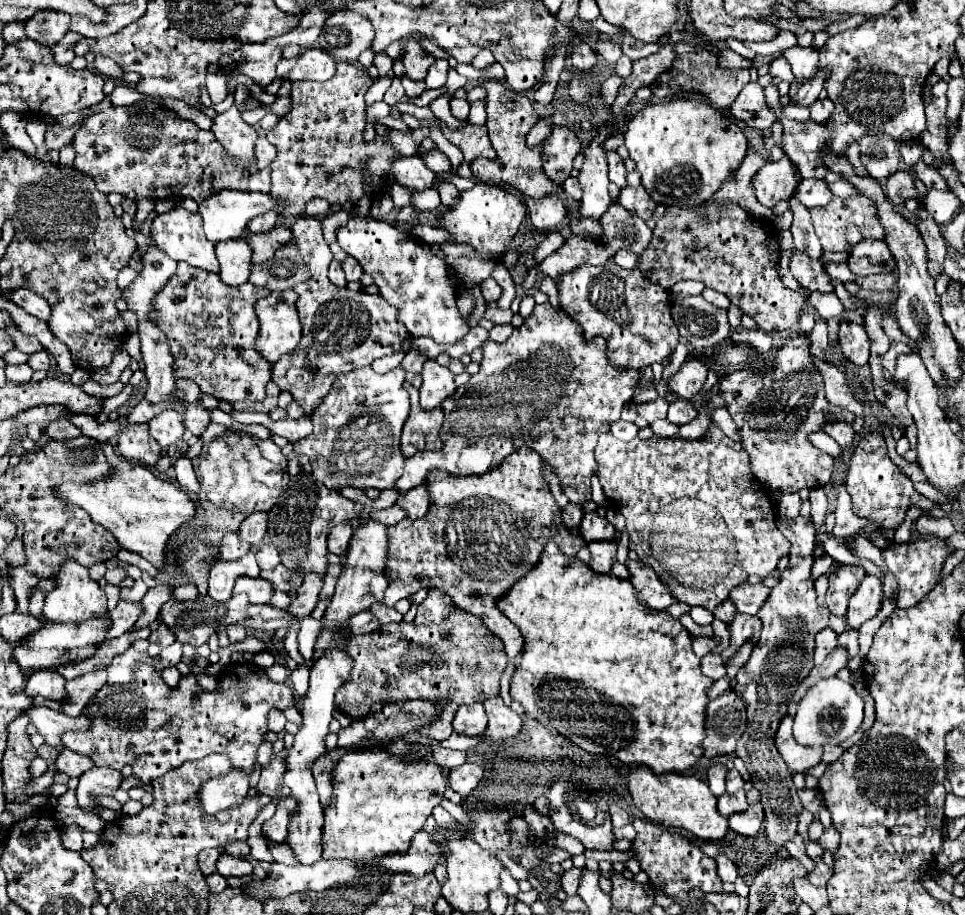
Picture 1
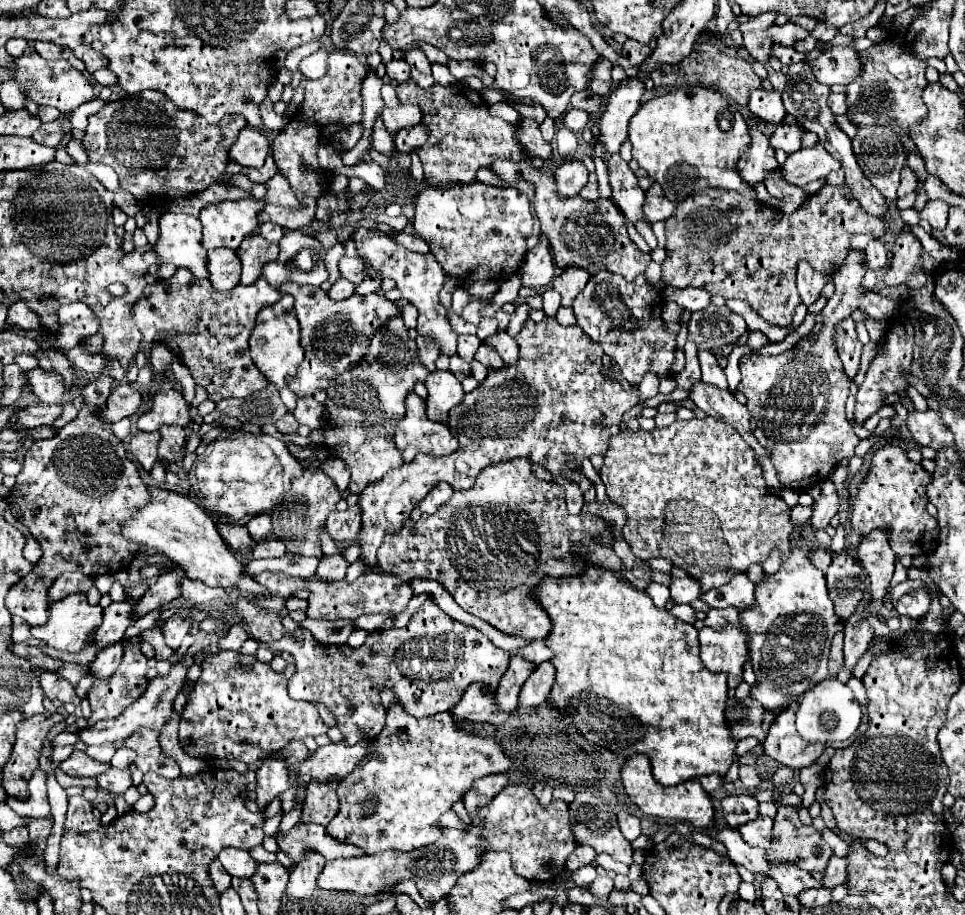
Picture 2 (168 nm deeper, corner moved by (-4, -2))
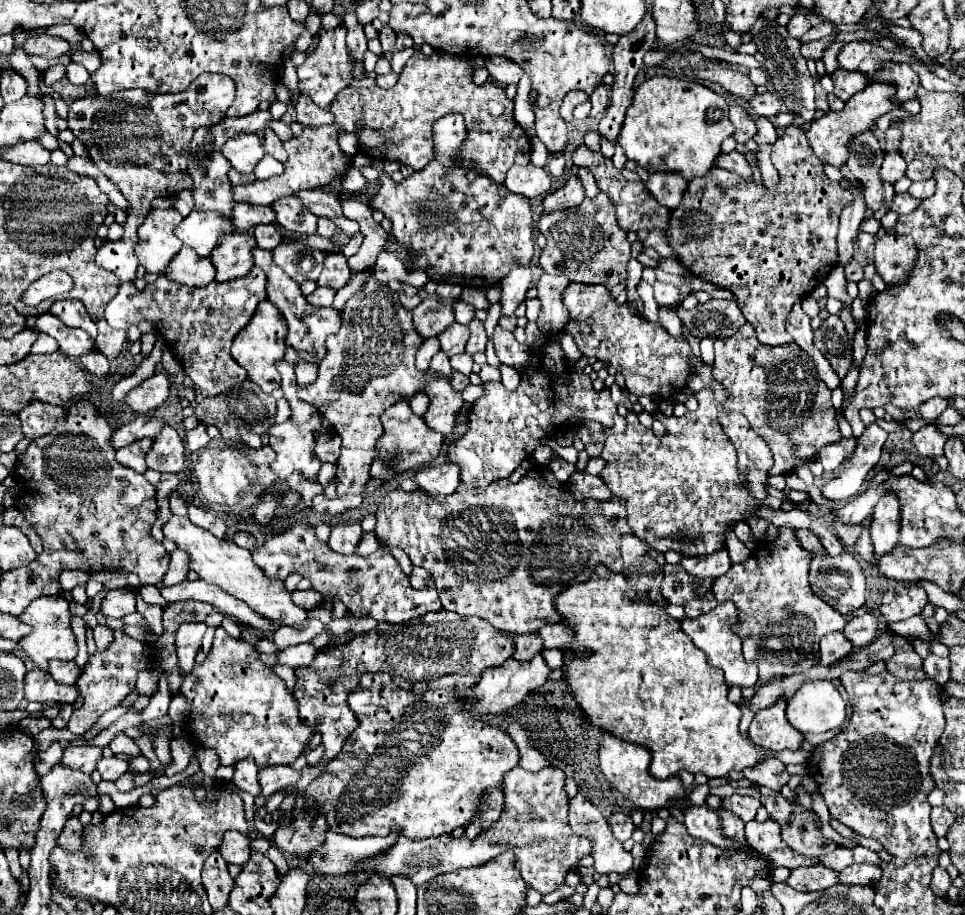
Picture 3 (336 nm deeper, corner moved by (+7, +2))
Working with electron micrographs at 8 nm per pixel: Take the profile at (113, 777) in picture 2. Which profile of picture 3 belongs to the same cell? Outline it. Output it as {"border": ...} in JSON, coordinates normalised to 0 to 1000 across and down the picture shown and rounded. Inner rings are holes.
{"border":[[[105,828],[101,833],[101,844],[105,846],[107,852],[119,855],[125,846],[130,846],[130,842],[132,842],[132,833],[123,828]]]}

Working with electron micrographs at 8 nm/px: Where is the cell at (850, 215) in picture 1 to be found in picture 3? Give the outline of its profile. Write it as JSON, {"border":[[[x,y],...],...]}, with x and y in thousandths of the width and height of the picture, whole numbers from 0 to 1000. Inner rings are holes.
{"border":[[[828,138],[813,140],[801,157],[800,177],[807,186],[807,205],[803,210],[791,201],[782,201],[780,197],[770,199],[770,195],[762,195],[762,190],[743,181],[737,184],[737,190],[718,195],[712,201],[706,223],[695,232],[689,254],[702,284],[716,302],[724,302],[741,315],[758,317],[764,323],[764,332],[770,339],[772,350],[780,354],[784,369],[791,376],[809,378],[820,374],[820,367],[813,363],[813,354],[824,328],[836,323],[845,313],[849,313],[867,289],[865,260],[869,236],[874,227],[884,221],[884,212],[855,192],[853,179],[840,168],[834,144]]]}

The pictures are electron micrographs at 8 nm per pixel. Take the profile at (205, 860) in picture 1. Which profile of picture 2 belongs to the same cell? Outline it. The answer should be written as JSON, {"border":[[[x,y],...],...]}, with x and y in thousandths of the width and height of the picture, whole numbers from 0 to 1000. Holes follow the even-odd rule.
{"border":[[[222,940],[222,942],[218,944],[218,960],[220,960],[222,970],[224,970],[226,977],[230,977],[230,973],[236,973],[236,970],[238,970],[240,957],[234,955],[234,951],[230,949],[230,944],[228,944],[226,940]]]}

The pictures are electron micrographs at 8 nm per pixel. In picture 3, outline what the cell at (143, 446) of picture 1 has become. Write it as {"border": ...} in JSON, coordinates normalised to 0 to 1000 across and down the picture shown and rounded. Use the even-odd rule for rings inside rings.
{"border":[[[146,479],[136,483],[134,487],[127,487],[121,492],[121,503],[132,509],[138,511],[140,516],[150,516],[152,507],[150,507],[150,494],[156,490],[159,479]]]}

